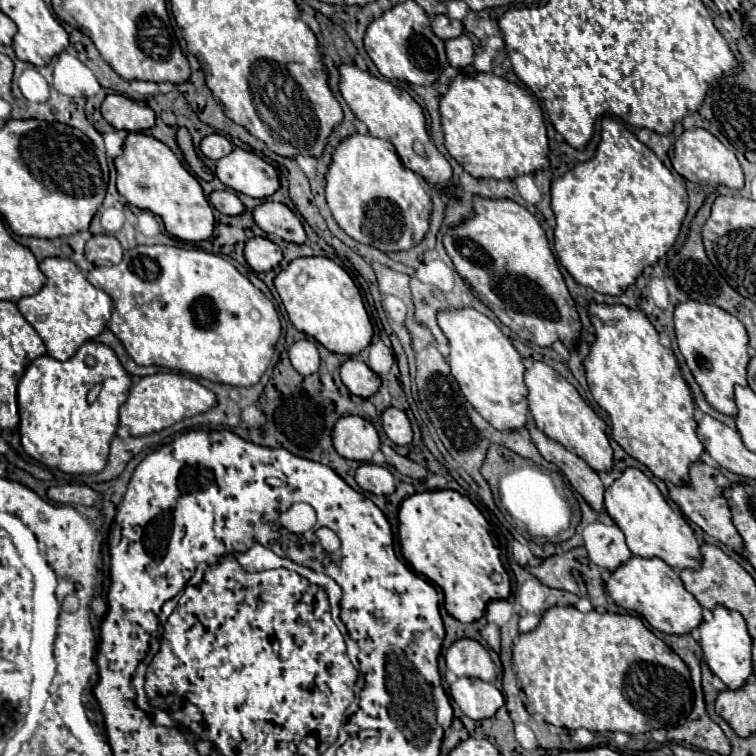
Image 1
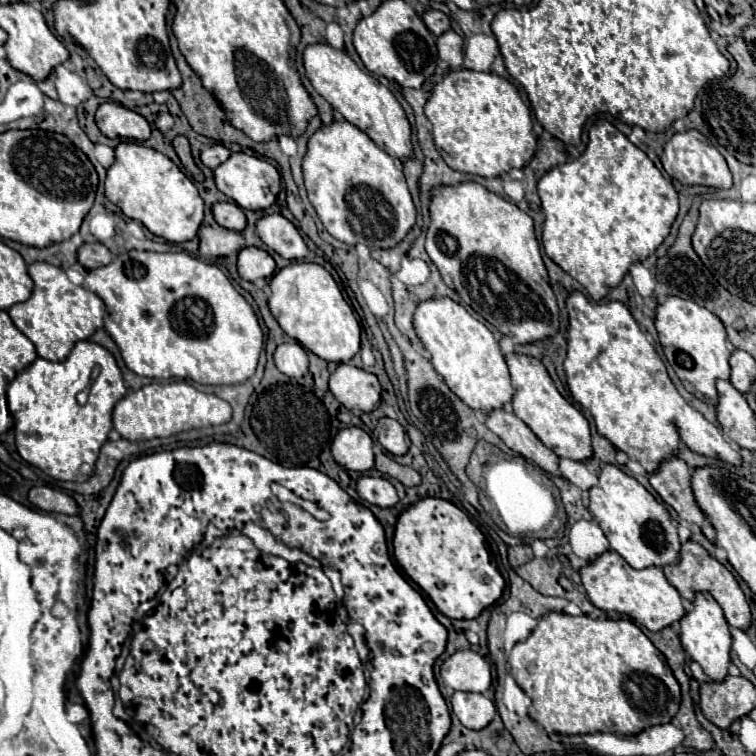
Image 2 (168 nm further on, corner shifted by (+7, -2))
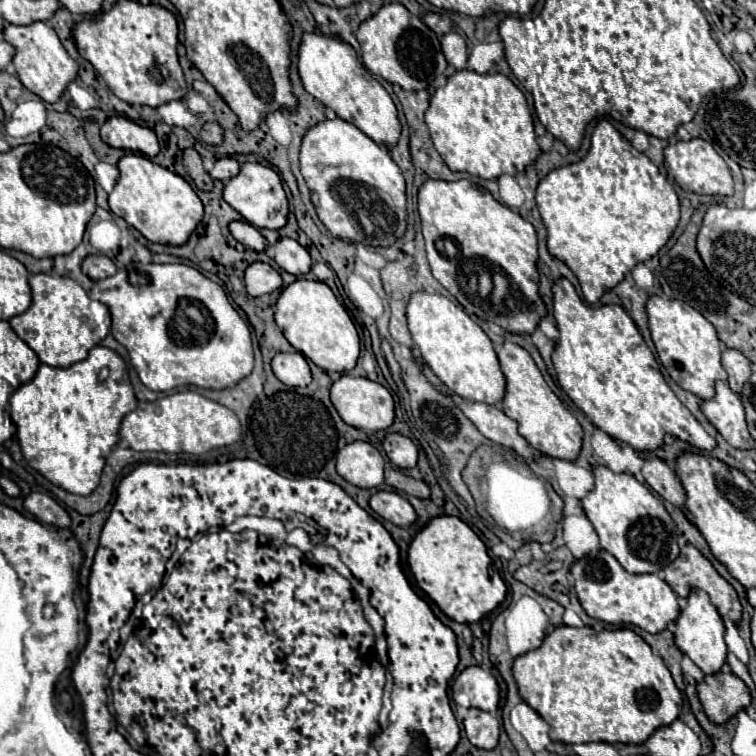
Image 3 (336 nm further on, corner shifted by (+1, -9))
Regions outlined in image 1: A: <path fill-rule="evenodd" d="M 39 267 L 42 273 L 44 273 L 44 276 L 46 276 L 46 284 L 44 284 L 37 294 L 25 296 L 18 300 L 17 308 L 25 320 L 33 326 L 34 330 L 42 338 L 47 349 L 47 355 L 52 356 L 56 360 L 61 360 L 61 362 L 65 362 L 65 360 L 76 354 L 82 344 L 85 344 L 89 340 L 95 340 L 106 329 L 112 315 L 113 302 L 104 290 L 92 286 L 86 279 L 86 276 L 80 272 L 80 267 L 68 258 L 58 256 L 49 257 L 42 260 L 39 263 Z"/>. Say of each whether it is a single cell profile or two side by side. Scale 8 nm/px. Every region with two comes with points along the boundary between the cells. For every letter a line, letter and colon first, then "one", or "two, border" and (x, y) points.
A: one

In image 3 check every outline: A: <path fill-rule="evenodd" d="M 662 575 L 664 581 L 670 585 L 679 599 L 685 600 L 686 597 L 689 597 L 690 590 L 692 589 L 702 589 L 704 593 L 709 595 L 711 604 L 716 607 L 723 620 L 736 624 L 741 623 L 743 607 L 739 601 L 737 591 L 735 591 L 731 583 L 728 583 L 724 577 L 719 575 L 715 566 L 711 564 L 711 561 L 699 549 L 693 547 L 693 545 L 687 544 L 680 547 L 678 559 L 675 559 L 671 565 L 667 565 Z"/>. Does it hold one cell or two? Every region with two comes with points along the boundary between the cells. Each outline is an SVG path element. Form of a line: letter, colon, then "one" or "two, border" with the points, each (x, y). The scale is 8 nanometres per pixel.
A: one

